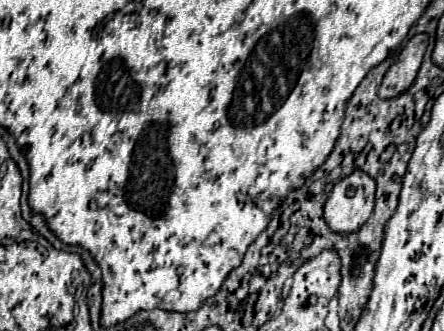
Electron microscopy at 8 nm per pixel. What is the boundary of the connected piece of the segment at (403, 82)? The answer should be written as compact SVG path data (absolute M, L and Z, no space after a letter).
M417 34L407 42L407 46L399 54L399 60L389 68L389 72L381 82L381 88L379 88L381 98L397 98L399 94L407 92L413 86L417 72L421 68L425 50L427 50L425 34Z

